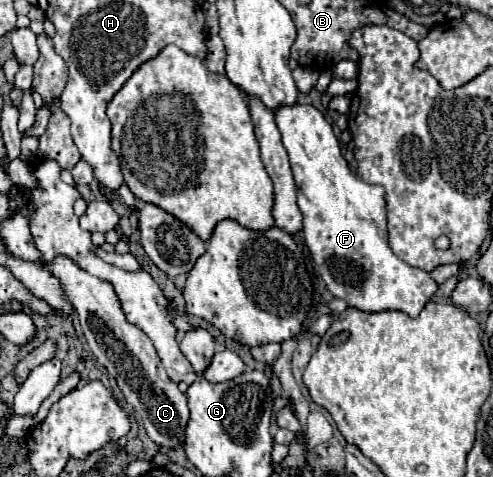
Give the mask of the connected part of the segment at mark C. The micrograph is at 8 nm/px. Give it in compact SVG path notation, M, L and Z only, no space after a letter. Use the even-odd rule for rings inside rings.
M56 256L52 260L50 272L64 286L64 294L68 294L68 300L72 302L80 318L88 348L96 356L98 364L110 376L114 376L126 402L144 424L148 438L160 446L184 446L184 428L190 416L186 396L178 390L176 382L168 378L150 338L138 326L132 326L124 318L124 312L120 310L120 300L116 298L112 286L88 274L86 270L80 270L76 262L64 256Z

